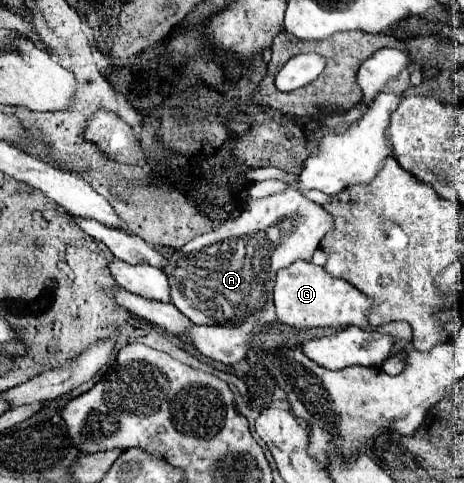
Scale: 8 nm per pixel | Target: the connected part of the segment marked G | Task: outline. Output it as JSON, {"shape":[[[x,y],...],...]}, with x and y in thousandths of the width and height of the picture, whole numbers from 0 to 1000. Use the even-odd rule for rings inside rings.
{"shape":[[[634,540],[629,549],[595,565],[591,586],[591,627],[599,665],[655,681],[655,677],[793,677],[789,648],[802,636],[802,623],[780,611],[767,594],[741,578],[703,569],[698,553],[685,553],[664,540]]]}

